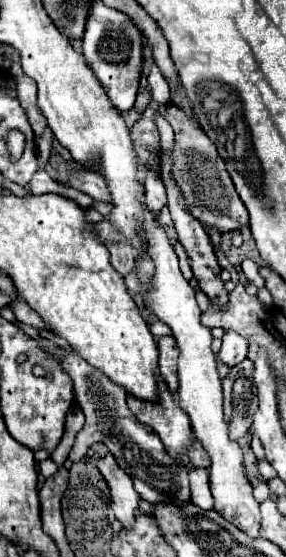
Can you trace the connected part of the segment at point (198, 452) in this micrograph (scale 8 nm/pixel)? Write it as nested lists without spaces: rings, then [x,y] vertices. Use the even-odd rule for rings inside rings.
[[[192,437],[192,445],[188,447],[188,455],[194,467],[208,467],[210,465],[210,455],[204,451],[204,447]]]

